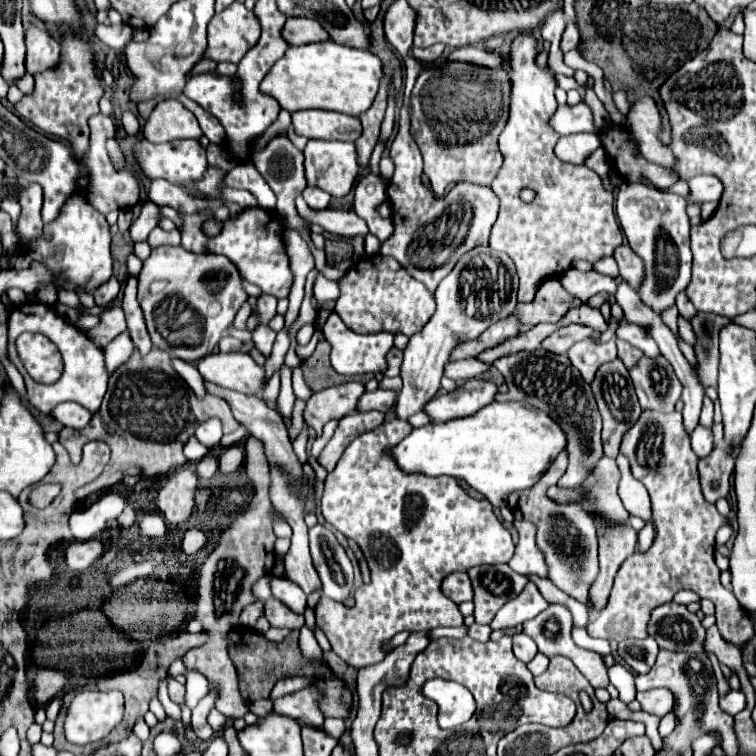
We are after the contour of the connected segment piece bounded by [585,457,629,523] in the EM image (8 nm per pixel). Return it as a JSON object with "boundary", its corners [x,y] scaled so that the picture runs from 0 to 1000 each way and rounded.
{"boundary":[[[798,604],[774,636],[779,655],[784,660],[782,673],[790,676],[792,681],[800,681],[800,687],[811,687],[816,692],[829,689],[832,684],[832,679],[827,676],[816,655],[819,634],[821,634],[821,626],[819,626],[816,612],[806,604]]]}

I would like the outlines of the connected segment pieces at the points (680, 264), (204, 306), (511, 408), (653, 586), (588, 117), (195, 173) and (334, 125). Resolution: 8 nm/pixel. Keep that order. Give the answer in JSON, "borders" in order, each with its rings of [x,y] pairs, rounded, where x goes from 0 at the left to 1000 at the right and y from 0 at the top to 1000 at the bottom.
{"borders":[[[[821,239],[813,261],[813,279],[835,329],[851,343],[853,364],[843,382],[848,398],[866,414],[877,414],[893,403],[893,393],[909,382],[914,369],[911,329],[911,287],[906,282],[906,261],[874,255],[848,242]]],[[[213,324],[200,332],[184,361],[184,403],[202,459],[250,480],[261,480],[282,464],[324,396],[316,358],[295,337],[261,337],[242,327]]],[[[652,530],[628,549],[552,565],[533,583],[512,591],[509,599],[517,602],[536,626],[567,631],[597,628],[612,634],[642,655],[652,671],[663,671],[671,668],[671,655],[676,649],[705,644],[739,597],[747,594],[747,586],[742,565],[718,544],[689,530]]],[[[851,544],[848,554],[832,567],[832,575],[827,575],[821,599],[832,607],[837,631],[856,644],[869,702],[864,721],[853,731],[837,731],[824,742],[806,795],[784,824],[776,827],[776,837],[813,851],[835,843],[853,845],[858,840],[856,827],[861,808],[869,800],[888,795],[898,779],[914,779],[946,798],[946,825],[951,837],[956,845],[980,856],[999,840],[996,824],[988,808],[975,798],[972,787],[951,771],[951,750],[946,745],[946,705],[954,694],[962,694],[964,687],[927,655],[922,626],[925,604],[911,589],[901,546],[890,544],[874,549],[869,544]]],[[[774,136],[739,139],[731,155],[726,157],[726,165],[739,179],[753,179],[753,173],[787,173],[784,152]]],[[[184,184],[176,194],[176,210],[184,218],[187,229],[205,239],[205,237],[218,237],[224,242],[231,242],[237,247],[247,247],[255,239],[263,239],[274,229],[274,208],[271,208],[271,194],[261,187],[253,189],[250,184],[224,187],[224,189],[197,189],[194,184]]],[[[403,144],[403,147],[390,147],[385,155],[390,176],[406,184],[467,187],[478,176],[478,163],[472,155],[446,147]]]]}

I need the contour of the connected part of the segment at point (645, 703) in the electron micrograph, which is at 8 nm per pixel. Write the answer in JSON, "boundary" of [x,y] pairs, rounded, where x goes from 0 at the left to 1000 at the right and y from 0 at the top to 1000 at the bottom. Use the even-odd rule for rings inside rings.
{"boundary":[[[864,911],[853,917],[843,917],[843,927],[848,930],[848,938],[866,946],[880,946],[890,938],[890,919],[880,911]]]}

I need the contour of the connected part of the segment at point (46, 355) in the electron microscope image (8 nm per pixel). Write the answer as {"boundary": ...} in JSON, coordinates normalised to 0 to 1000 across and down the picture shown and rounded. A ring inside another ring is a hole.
{"boundary":[[[30,440],[22,448],[22,467],[30,485],[46,504],[70,507],[81,499],[81,470],[62,446]]]}

